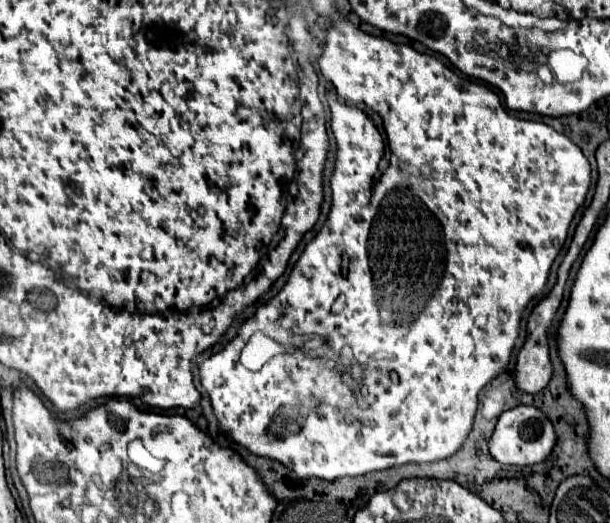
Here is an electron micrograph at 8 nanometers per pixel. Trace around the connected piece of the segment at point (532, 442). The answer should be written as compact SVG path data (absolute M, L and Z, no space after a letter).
M518 405L498 417L494 435L490 439L490 453L504 465L534 465L542 463L552 453L552 449L556 447L556 439L558 437L554 425L542 409L534 405Z

